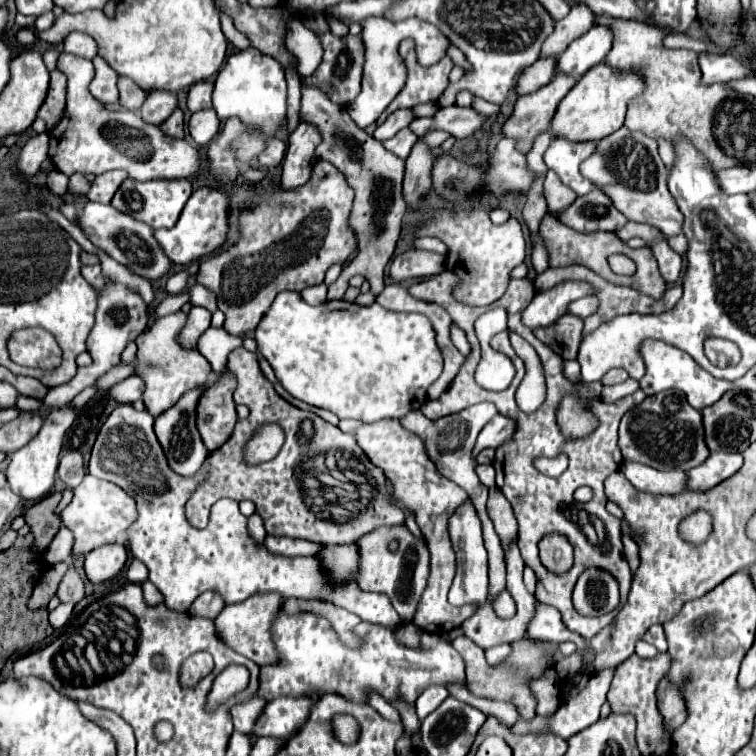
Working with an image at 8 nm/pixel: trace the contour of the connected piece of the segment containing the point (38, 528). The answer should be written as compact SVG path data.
M54 491L50 493L48 497L40 499L38 503L34 503L34 507L30 507L24 517L26 517L26 523L32 527L32 533L34 533L34 549L40 551L40 549L46 549L52 541L52 537L58 533L58 529L62 527L62 521L60 521L60 515L56 513L56 507L62 499L62 493L60 491Z

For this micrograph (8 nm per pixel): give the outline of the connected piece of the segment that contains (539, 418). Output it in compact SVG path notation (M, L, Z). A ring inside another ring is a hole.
M442 271L426 281L420 281L416 285L412 285L408 291L410 295L416 295L418 299L424 299L424 301L432 301L432 303L438 303L438 305L444 305L444 309L450 313L452 321L466 331L468 335L468 341L472 345L472 353L470 357L466 357L460 373L456 375L456 379L452 381L450 389L444 393L444 397L436 399L436 401L426 401L420 411L428 417L428 419L440 419L444 415L450 415L450 413L456 413L456 411L462 411L464 407L470 407L474 403L482 403L482 401L490 401L498 407L498 413L500 415L506 415L510 417L512 421L516 421L516 433L496 449L496 459L494 459L494 469L496 469L496 485L498 489L504 493L504 497L510 501L512 509L514 509L514 517L520 525L518 529L518 549L522 553L522 559L528 567L534 569L536 577L538 577L538 585L536 585L536 593L534 597L540 601L540 603L546 603L546 605L552 605L556 607L560 613L562 613L562 621L564 625L570 629L570 631L576 631L578 635L586 640L592 639L602 627L605 626L605 621L613 621L617 615L619 609L626 603L627 597L633 581L633 573L630 571L630 565L622 553L622 541L620 541L620 519L616 519L614 515L610 515L606 511L606 495L604 495L604 481L608 479L610 473L614 473L616 469L620 469L620 463L622 463L622 453L618 449L618 421L622 419L622 415L636 407L638 403L644 401L644 393L642 391L636 391L634 395L628 395L624 399L618 399L614 403L604 403L604 401L598 401L594 403L594 413L598 413L598 419L600 419L600 427L586 439L580 439L580 441L570 441L566 443L564 435L560 433L558 425L556 425L556 417L554 417L554 411L558 407L558 401L562 399L562 395L570 393L574 389L572 383L568 383L568 379L564 377L562 373L562 357L558 353L554 353L548 345L544 345L530 329L526 329L522 323L520 323L520 313L528 307L528 303L532 301L536 289L534 289L534 283L530 279L512 279L508 291L496 301L496 305L504 307L508 311L508 331L504 333L498 333L490 345L494 351L504 351L512 363L516 365L516 377L510 385L510 389L506 391L486 391L482 389L476 381L474 381L474 371L476 371L476 365L480 361L480 343L478 343L478 337L474 333L474 321L482 315L482 311L490 309L490 307L466 307L466 305L460 305L454 297L452 297L452 285L456 283L454 281L456 275L450 273L450 271ZM510 333L518 333L520 337L524 337L534 349L536 353L542 357L542 365L544 365L544 373L546 373L546 383L548 383L548 391L546 391L546 401L534 411L534 413L524 413L518 409L516 405L516 399L514 399L514 393L516 393L516 387L520 385L522 377L524 377L524 363L522 359L516 355L516 351L512 349L510 345ZM564 451L564 455L570 459L570 465L568 469L552 479L552 477L546 477L542 475L536 467L534 467L534 459L536 457L558 457L560 453ZM580 485L590 485L594 489L594 499L588 501L588 503L578 503L574 501L574 491L580 487ZM552 531L558 531L562 535L566 535L574 547L574 565L572 569L568 569L568 573L560 573L560 577L556 577L556 573L548 573L548 569L544 569L544 565L540 565L539 553L536 553L538 549L538 541L546 535L546 533L552 533ZM588 565L598 565L606 571L610 571L616 579L618 579L620 590L620 604L617 609L608 613L608 615L600 615L600 617L584 617L584 615L570 615L570 595L572 595L572 589L574 589L574 583L578 579L578 575L584 571L584 567Z

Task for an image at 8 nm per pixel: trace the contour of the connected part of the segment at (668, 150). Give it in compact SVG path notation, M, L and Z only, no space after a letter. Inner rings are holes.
M658 139L658 147L660 147L660 155L662 155L662 161L666 167L672 165L674 161L674 153L672 153L672 143L666 141L666 139Z

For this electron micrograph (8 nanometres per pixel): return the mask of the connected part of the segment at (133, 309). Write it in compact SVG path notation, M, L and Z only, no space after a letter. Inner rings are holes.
M108 281L106 289L100 291L96 323L94 323L94 327L90 331L90 337L88 337L88 351L90 351L94 363L90 367L80 369L80 373L76 373L76 377L72 381L68 381L64 385L58 385L58 387L52 387L48 391L48 395L44 397L44 403L50 405L50 407L64 407L68 401L72 401L74 395L78 395L82 389L90 387L96 381L96 377L100 377L112 365L120 363L120 355L122 355L126 343L136 339L146 329L146 323L148 323L148 307L142 301L142 297L128 291L124 285L116 285L116 283Z

